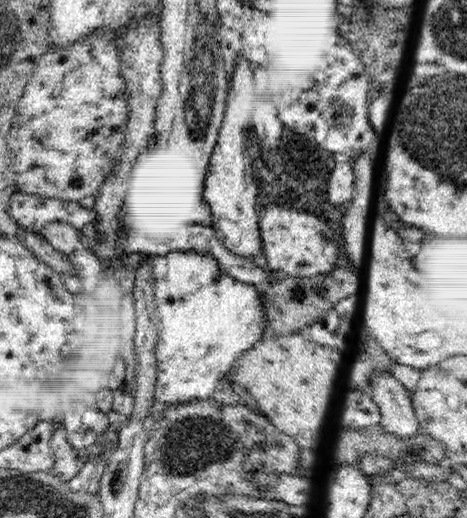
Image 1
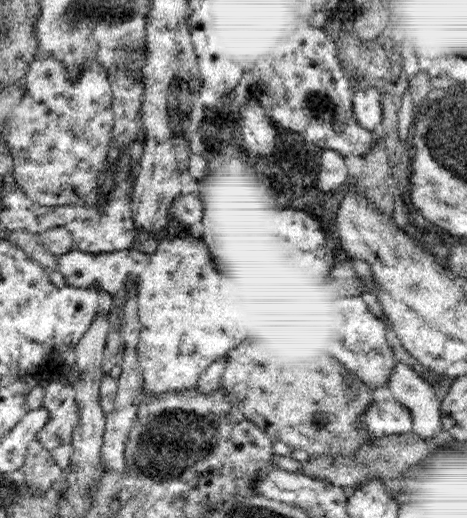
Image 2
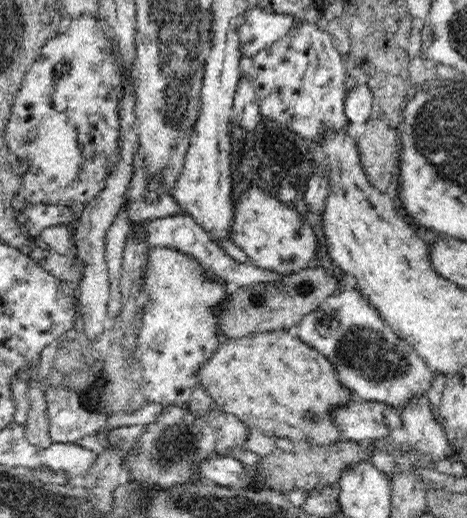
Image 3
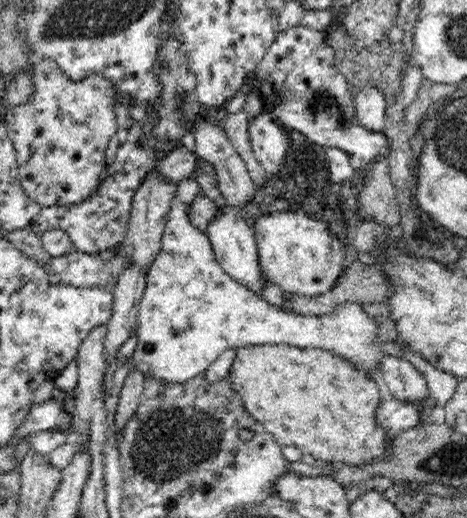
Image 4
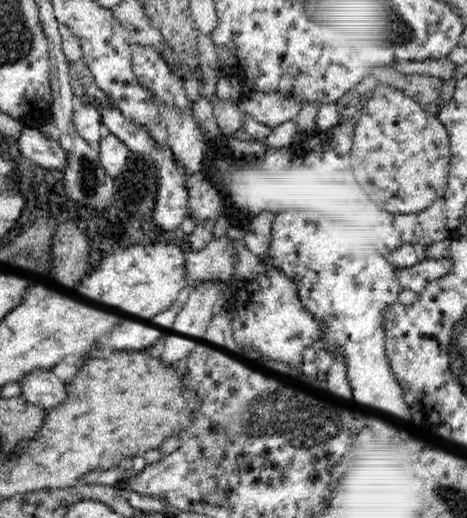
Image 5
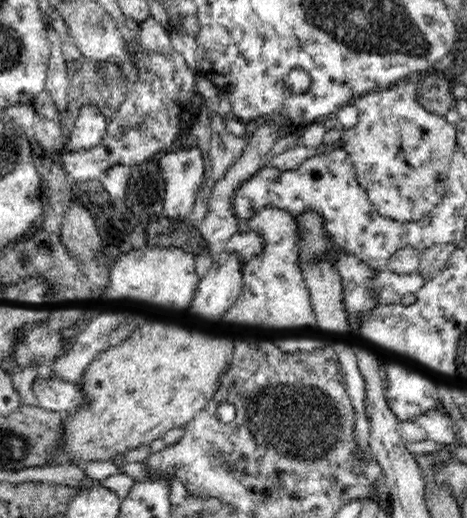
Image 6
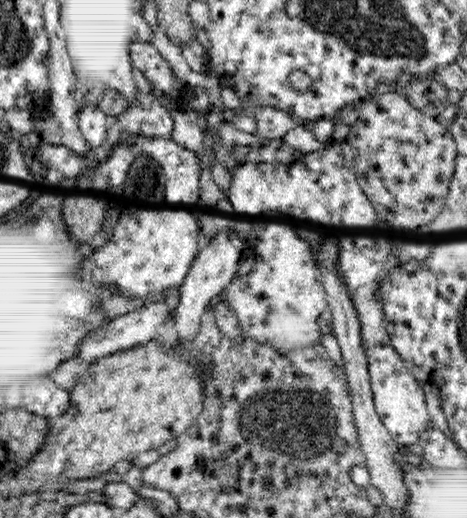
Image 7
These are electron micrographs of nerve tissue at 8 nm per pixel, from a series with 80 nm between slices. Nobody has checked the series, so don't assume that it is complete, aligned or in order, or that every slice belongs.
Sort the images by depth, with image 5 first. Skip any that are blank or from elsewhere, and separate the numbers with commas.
5, 7, 6, 4, 2, 1, 3

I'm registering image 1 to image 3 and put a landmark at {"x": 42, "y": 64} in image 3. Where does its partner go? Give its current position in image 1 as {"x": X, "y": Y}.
{"x": 45, "y": 69}

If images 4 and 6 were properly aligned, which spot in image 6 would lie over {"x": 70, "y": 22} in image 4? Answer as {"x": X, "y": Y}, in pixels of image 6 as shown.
{"x": 394, "y": 32}

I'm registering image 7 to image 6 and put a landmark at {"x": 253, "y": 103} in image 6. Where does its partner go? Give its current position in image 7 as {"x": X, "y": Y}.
{"x": 256, "y": 101}

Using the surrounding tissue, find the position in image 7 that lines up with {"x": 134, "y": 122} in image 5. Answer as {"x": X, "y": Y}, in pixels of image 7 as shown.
{"x": 138, "y": 123}

